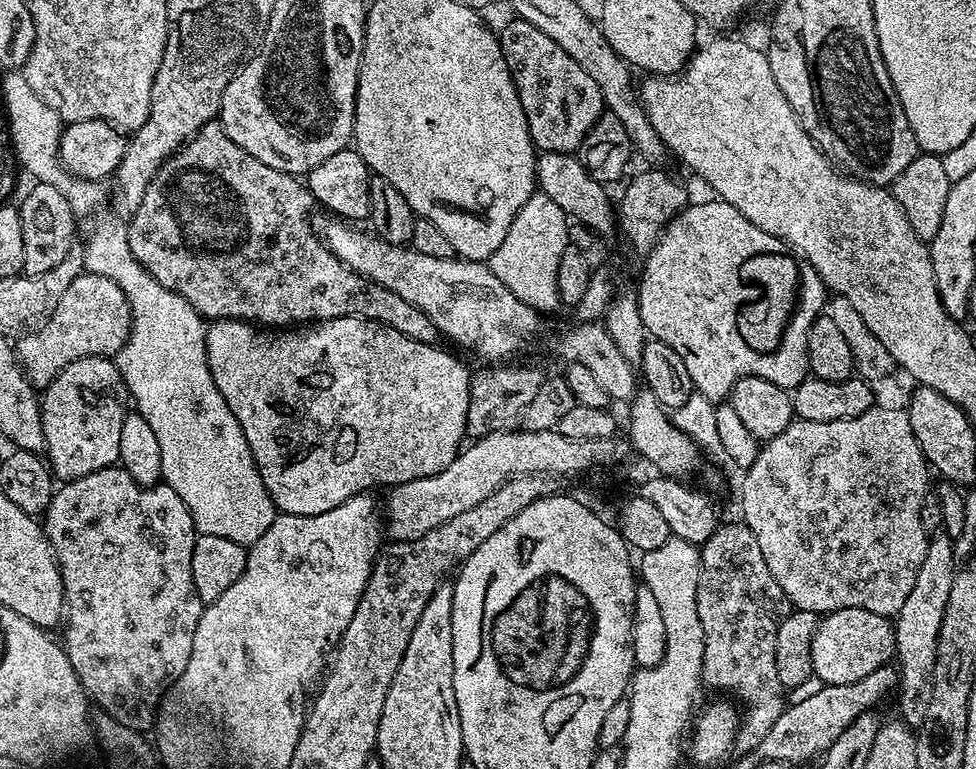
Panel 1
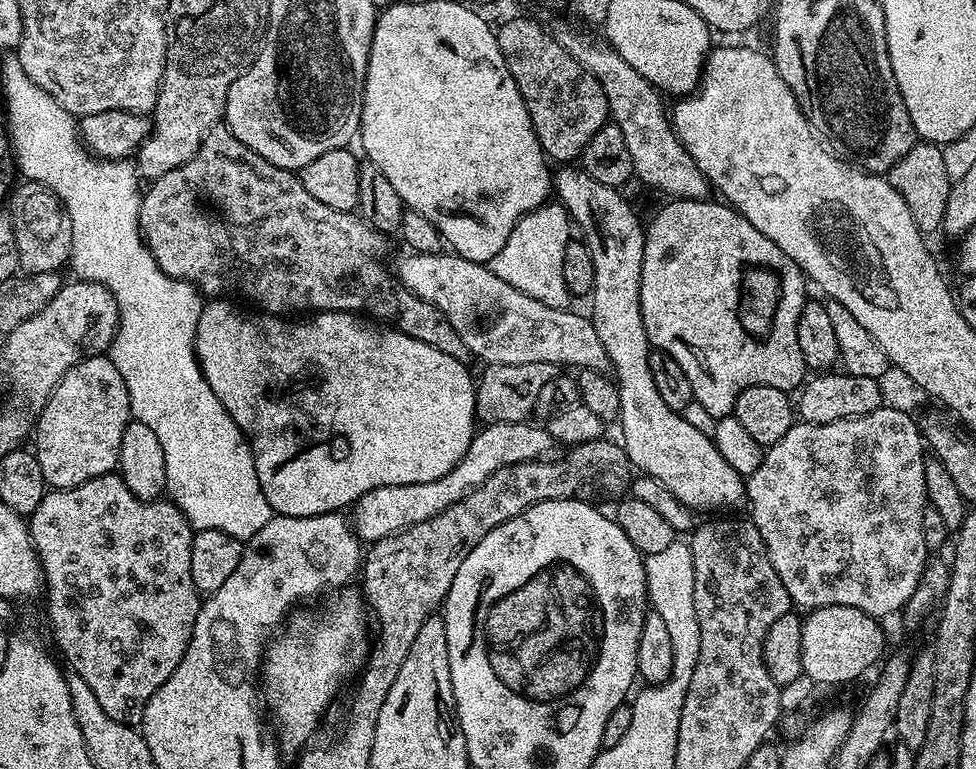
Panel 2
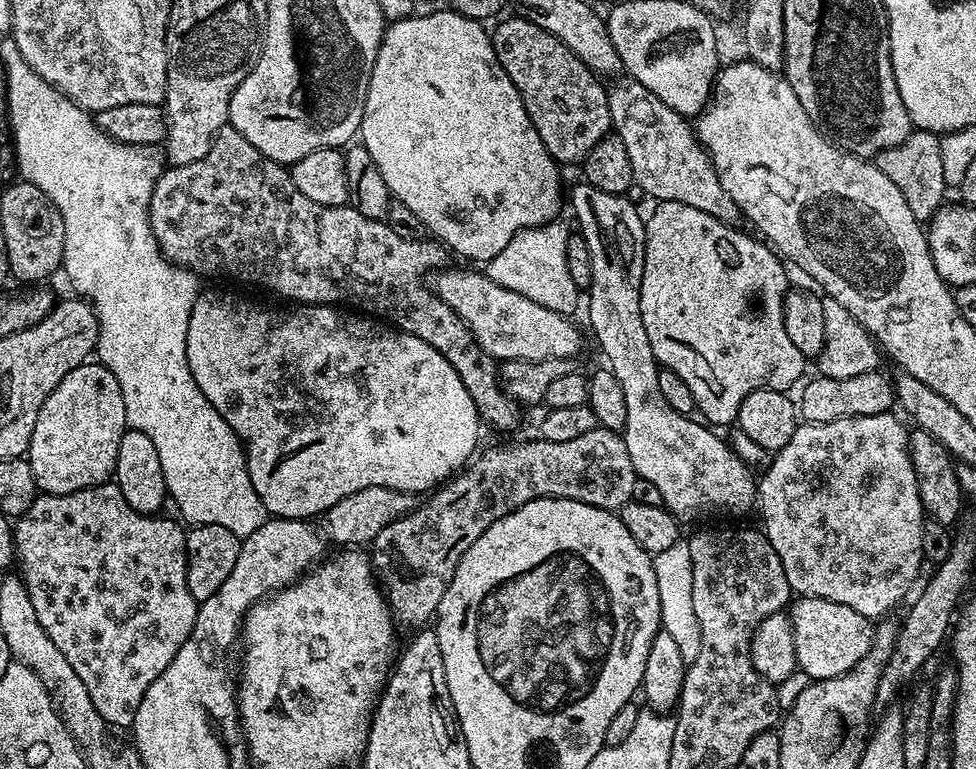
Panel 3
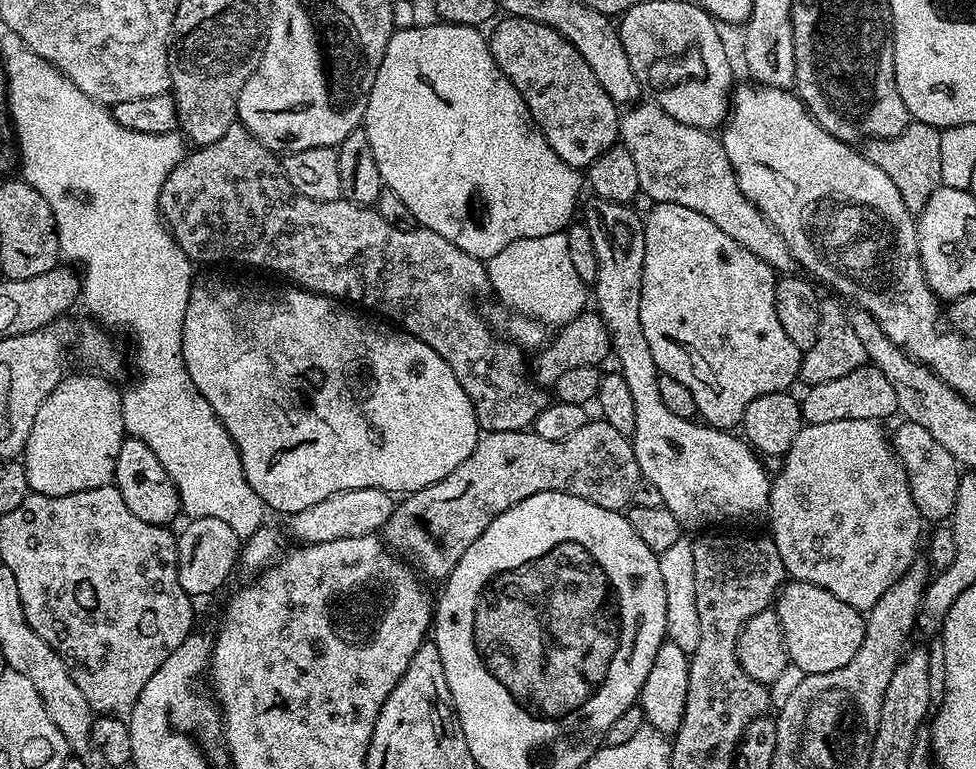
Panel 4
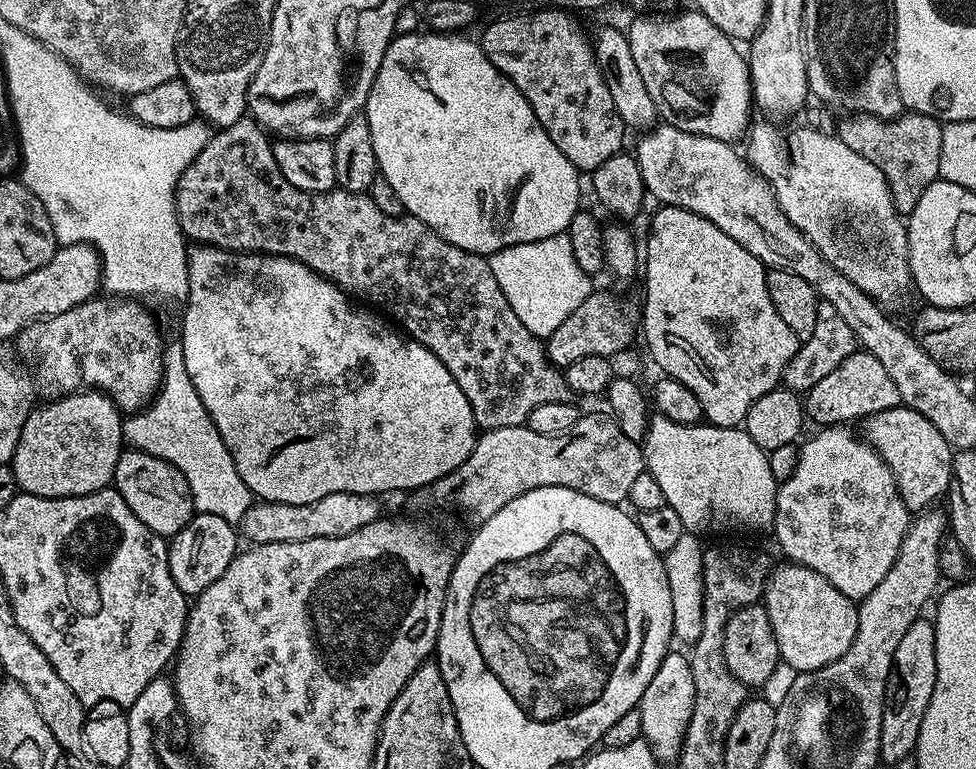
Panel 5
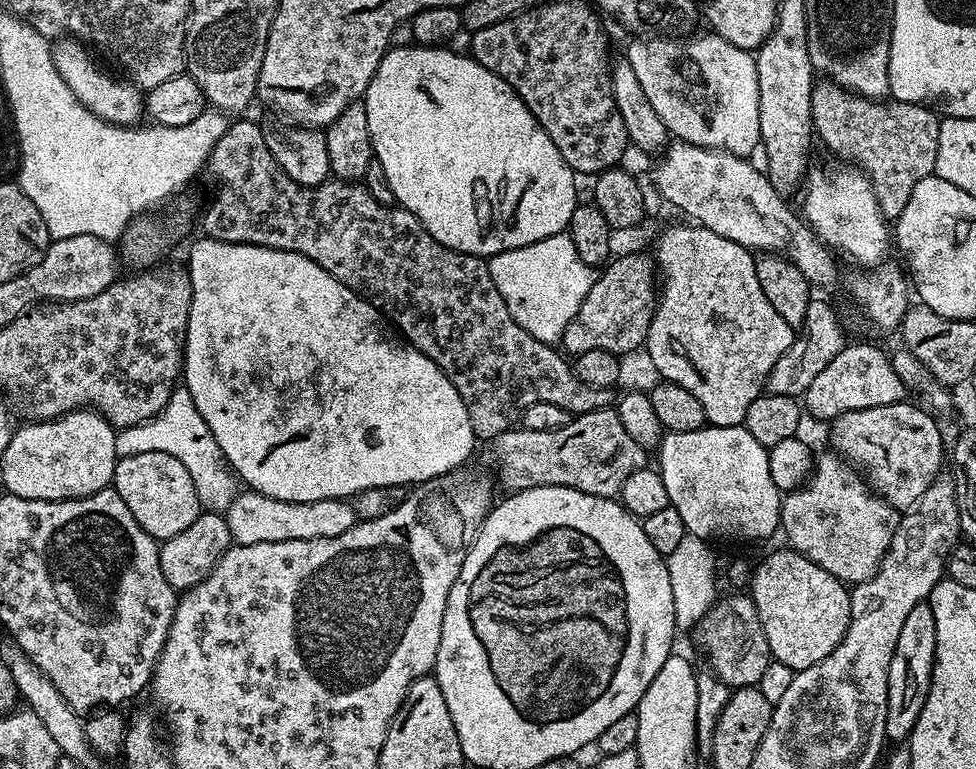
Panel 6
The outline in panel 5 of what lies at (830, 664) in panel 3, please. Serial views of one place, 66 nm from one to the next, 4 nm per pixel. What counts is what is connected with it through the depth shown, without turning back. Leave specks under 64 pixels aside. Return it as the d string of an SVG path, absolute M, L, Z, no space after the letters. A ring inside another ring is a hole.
M784 562L773 571L762 597L762 607L768 611L781 661L796 668L797 673L813 672L840 660L858 634L857 601L830 586L830 582L809 568L791 562Z

